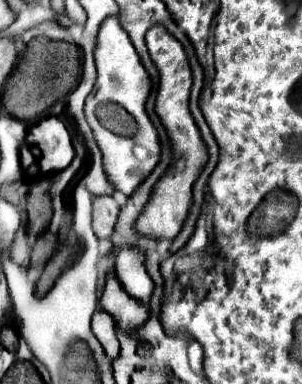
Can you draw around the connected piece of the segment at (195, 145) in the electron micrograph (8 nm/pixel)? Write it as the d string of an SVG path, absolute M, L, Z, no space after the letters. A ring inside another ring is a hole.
M159 25L151 27L145 41L147 41L151 61L155 63L159 77L161 77L161 85L159 85L157 97L155 97L155 113L157 113L157 117L159 117L161 125L165 127L167 137L171 141L173 159L169 163L169 169L153 185L151 197L135 221L135 231L139 235L155 239L155 241L163 241L163 239L171 241L179 233L179 229L187 217L187 211L191 205L191 185L197 179L197 175L201 173L203 165L207 163L207 149L205 149L205 143L201 141L201 135L199 135L195 121L189 113L191 69L189 69L187 55L183 51L181 43Z

